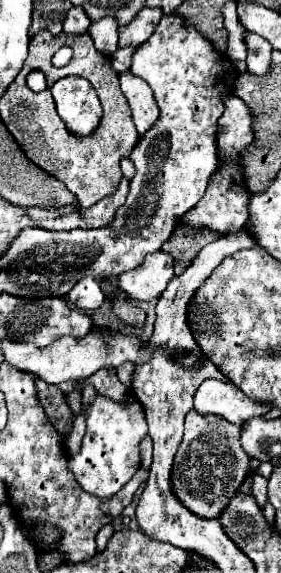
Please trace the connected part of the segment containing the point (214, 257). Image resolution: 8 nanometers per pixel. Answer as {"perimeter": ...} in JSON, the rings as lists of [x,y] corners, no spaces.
{"perimeter":[[[241,229],[241,233],[229,233],[225,237],[219,237],[217,241],[203,247],[199,251],[197,259],[179,277],[173,277],[169,281],[167,289],[163,291],[163,295],[157,303],[157,321],[155,321],[153,341],[161,341],[161,345],[177,345],[177,349],[199,349],[199,345],[193,339],[193,333],[189,329],[189,323],[187,323],[187,307],[189,307],[193,295],[197,293],[197,289],[201,287],[201,283],[209,277],[209,273],[213,273],[213,269],[227,255],[233,255],[233,253],[237,253],[241,249],[249,249],[249,247],[257,247],[257,243],[253,243],[253,237],[249,237],[249,233],[245,229]]]}

